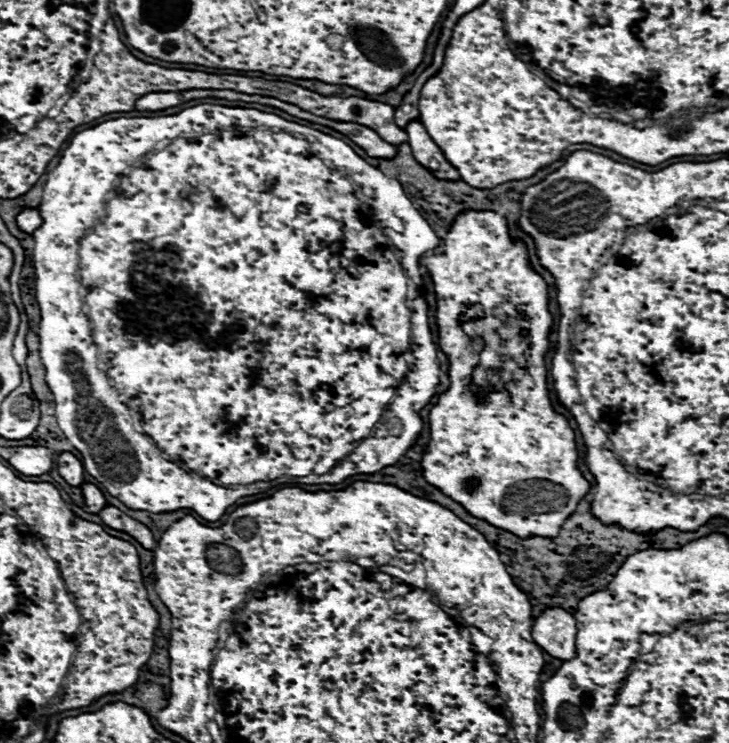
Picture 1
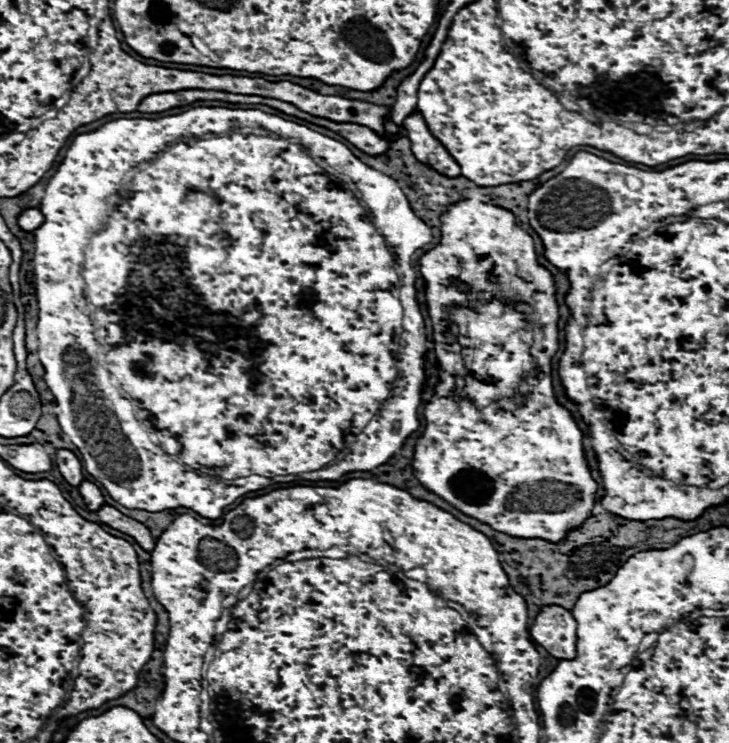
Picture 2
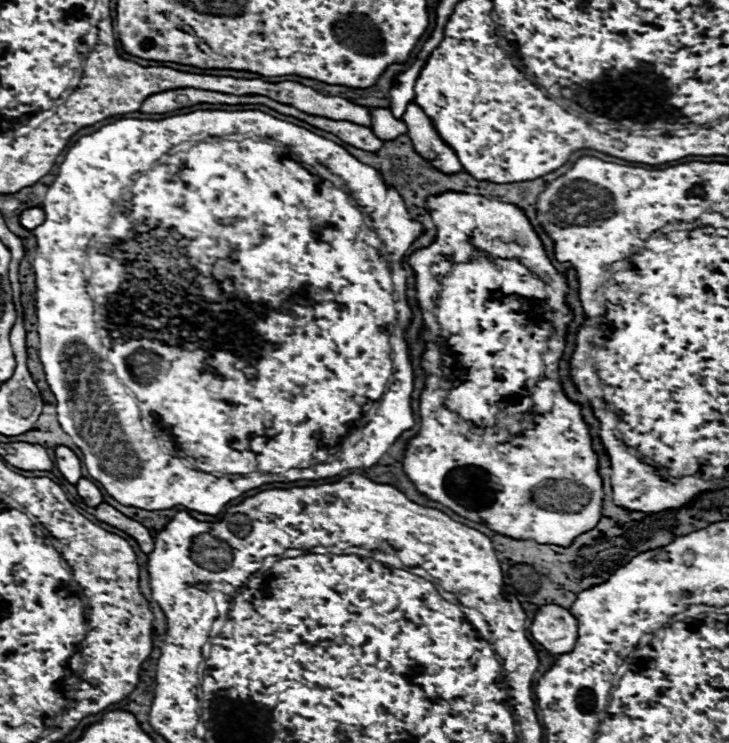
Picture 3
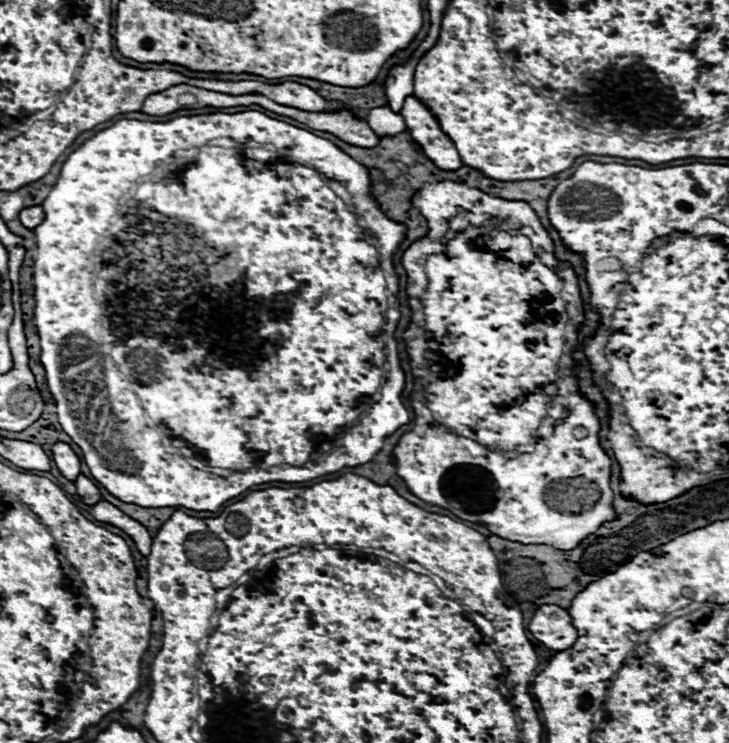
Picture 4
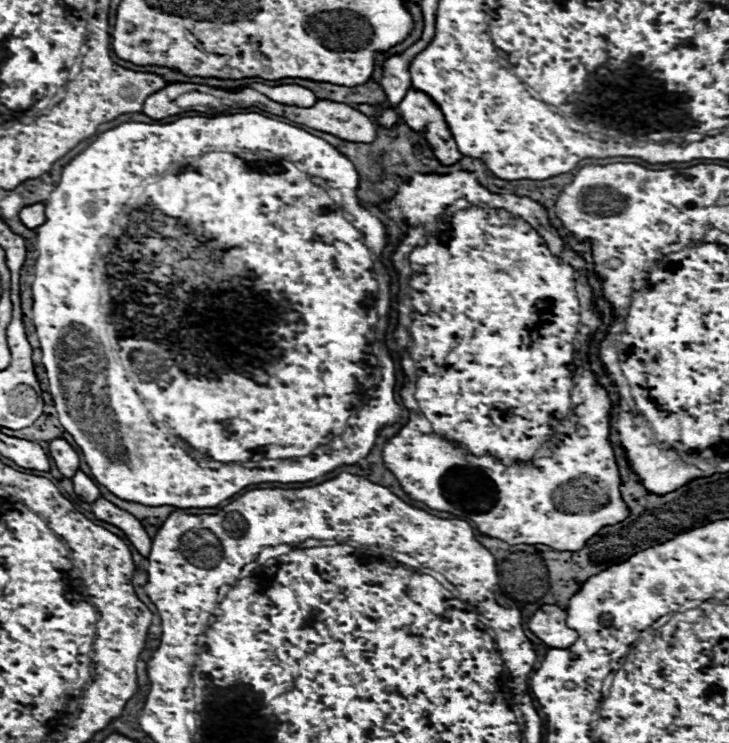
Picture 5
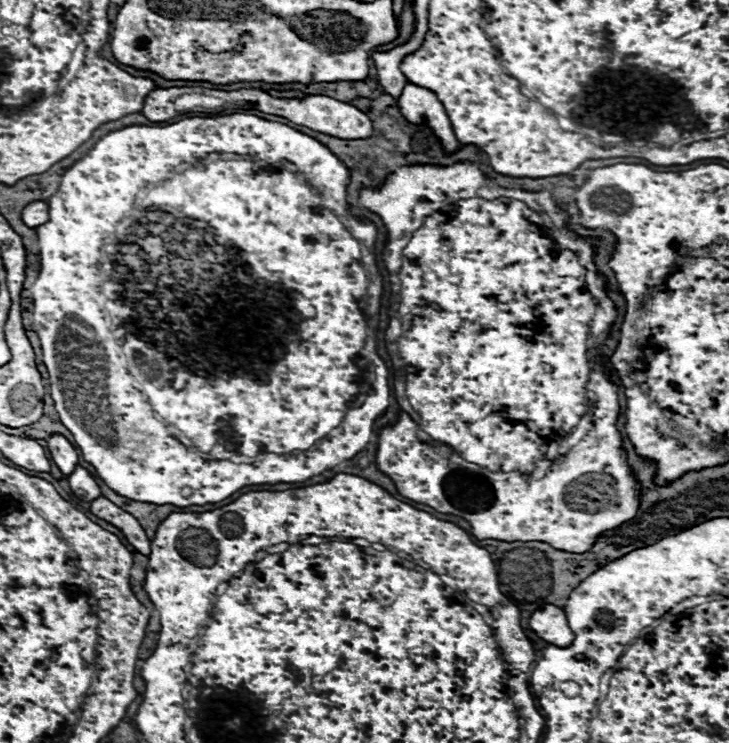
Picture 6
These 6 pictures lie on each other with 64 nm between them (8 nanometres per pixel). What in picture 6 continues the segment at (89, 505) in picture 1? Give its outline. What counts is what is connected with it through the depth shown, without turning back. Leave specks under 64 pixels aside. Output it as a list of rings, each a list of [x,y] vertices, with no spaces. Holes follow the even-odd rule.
[[[76,466],[76,470],[68,476],[68,482],[70,482],[72,492],[86,502],[100,496],[100,488],[98,488],[94,476],[88,470],[84,470],[82,466]]]

